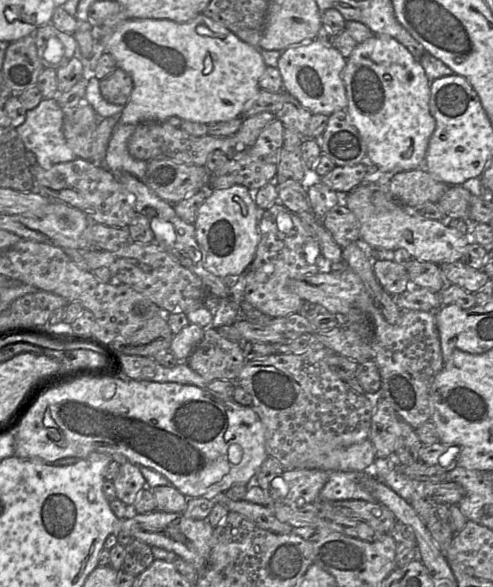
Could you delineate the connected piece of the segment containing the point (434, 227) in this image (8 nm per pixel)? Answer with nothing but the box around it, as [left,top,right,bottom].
[345,183,469,265]

